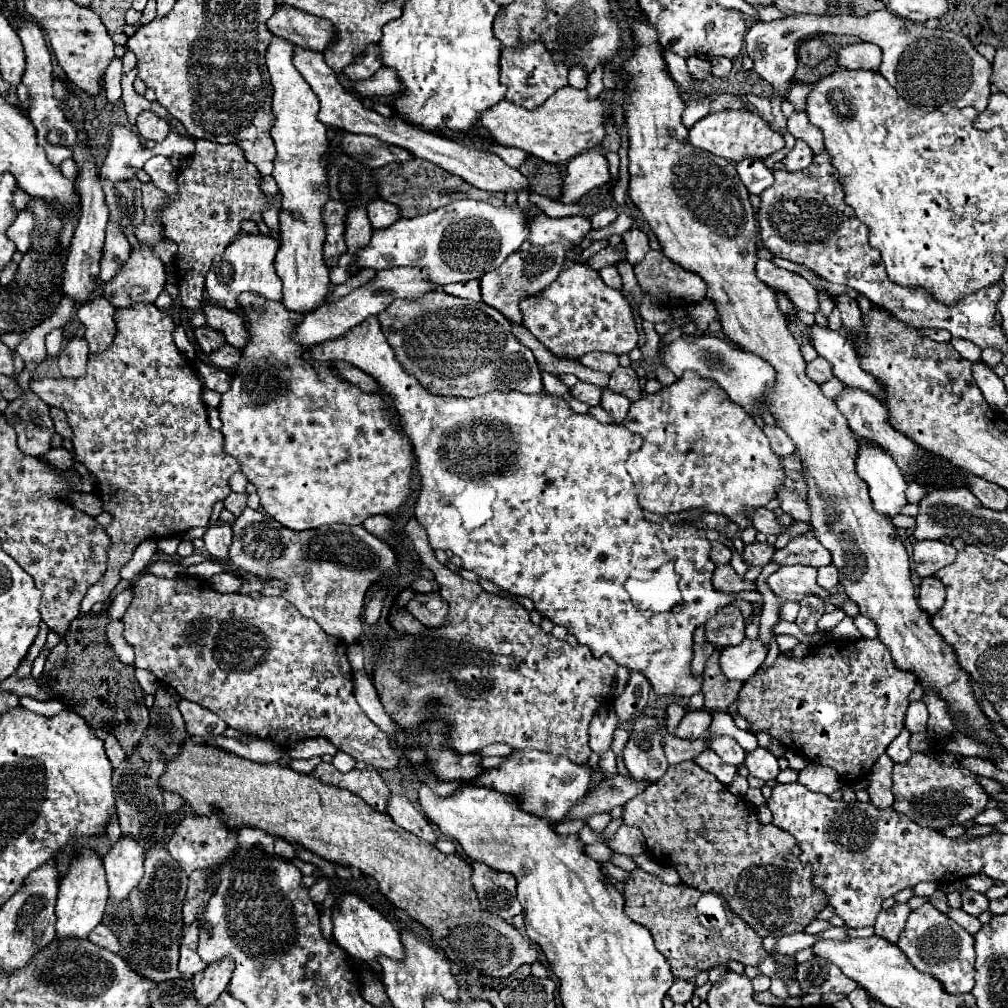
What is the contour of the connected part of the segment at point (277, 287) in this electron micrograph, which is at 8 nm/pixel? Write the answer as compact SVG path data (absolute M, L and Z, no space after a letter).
M239 235L225 251L223 255L217 255L215 261L211 263L211 269L207 271L207 281L205 289L211 301L223 305L229 311L237 311L237 297L241 291L253 291L259 293L267 299L281 301L281 279L275 273L273 261L275 261L275 251L279 249L277 239L269 235Z

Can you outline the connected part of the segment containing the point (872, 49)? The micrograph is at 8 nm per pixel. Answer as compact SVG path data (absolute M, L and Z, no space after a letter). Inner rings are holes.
M857 43L857 45L847 45L839 49L837 53L837 65L845 69L867 69L867 71L877 71L881 61L881 51L879 47L871 43Z

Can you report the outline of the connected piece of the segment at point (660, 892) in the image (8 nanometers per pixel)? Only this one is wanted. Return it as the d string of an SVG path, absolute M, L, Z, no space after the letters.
M633 869L625 879L623 899L625 915L651 931L655 947L669 961L675 979L689 981L697 973L727 965L729 961L757 967L769 955L763 949L763 939L743 919L733 915L723 897L715 893L701 893L699 899L687 899L687 885L667 885L657 875Z

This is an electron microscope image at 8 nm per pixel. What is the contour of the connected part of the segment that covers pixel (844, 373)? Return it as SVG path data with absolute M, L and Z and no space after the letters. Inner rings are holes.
M817 323L809 327L811 331L811 345L815 347L817 355L827 359L831 363L833 375L857 389L863 389L867 393L871 393L873 397L881 399L881 385L873 375L867 375L861 367L859 367L859 357L853 349L853 343L843 337L837 331L819 327Z

